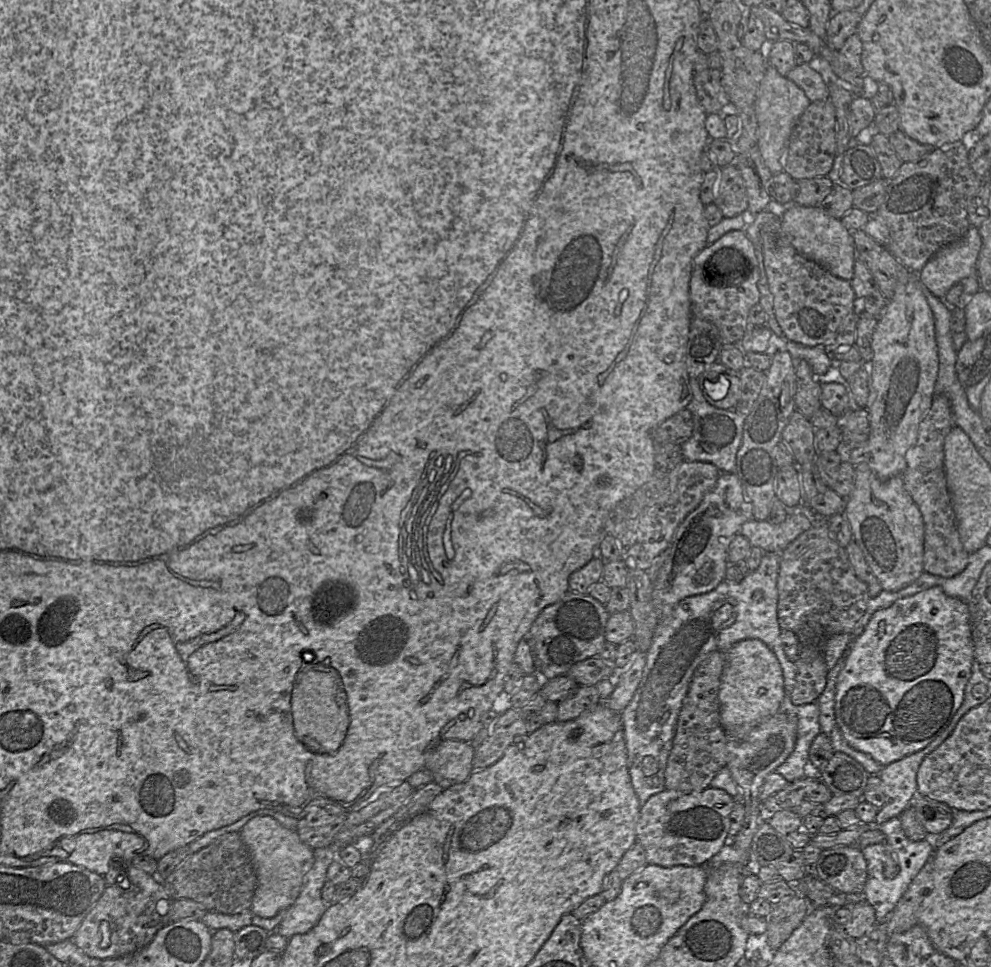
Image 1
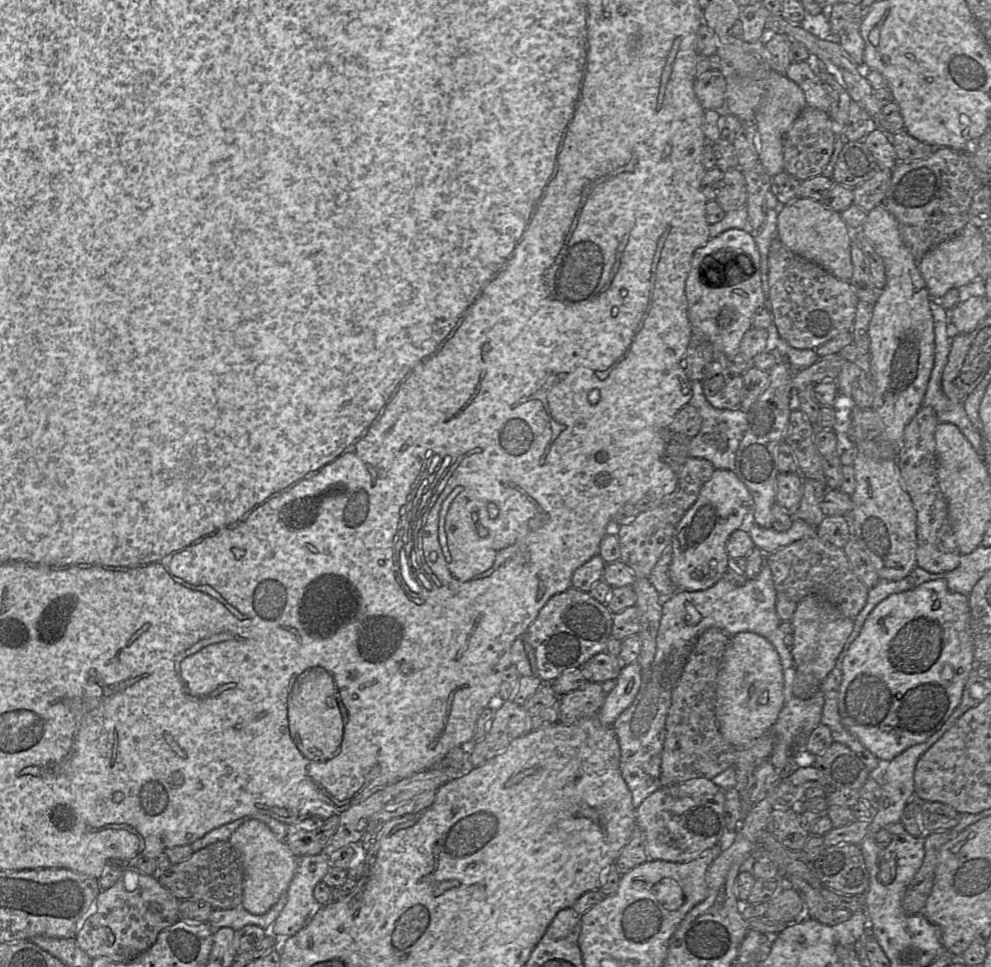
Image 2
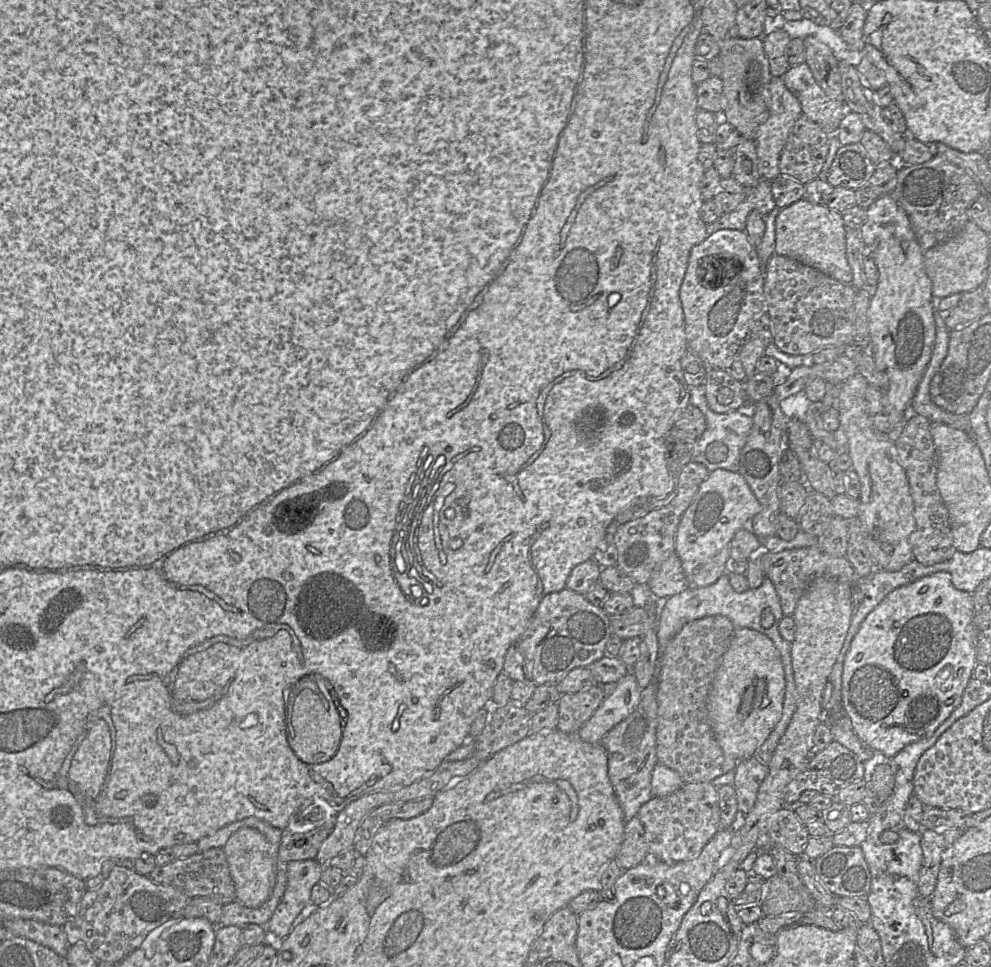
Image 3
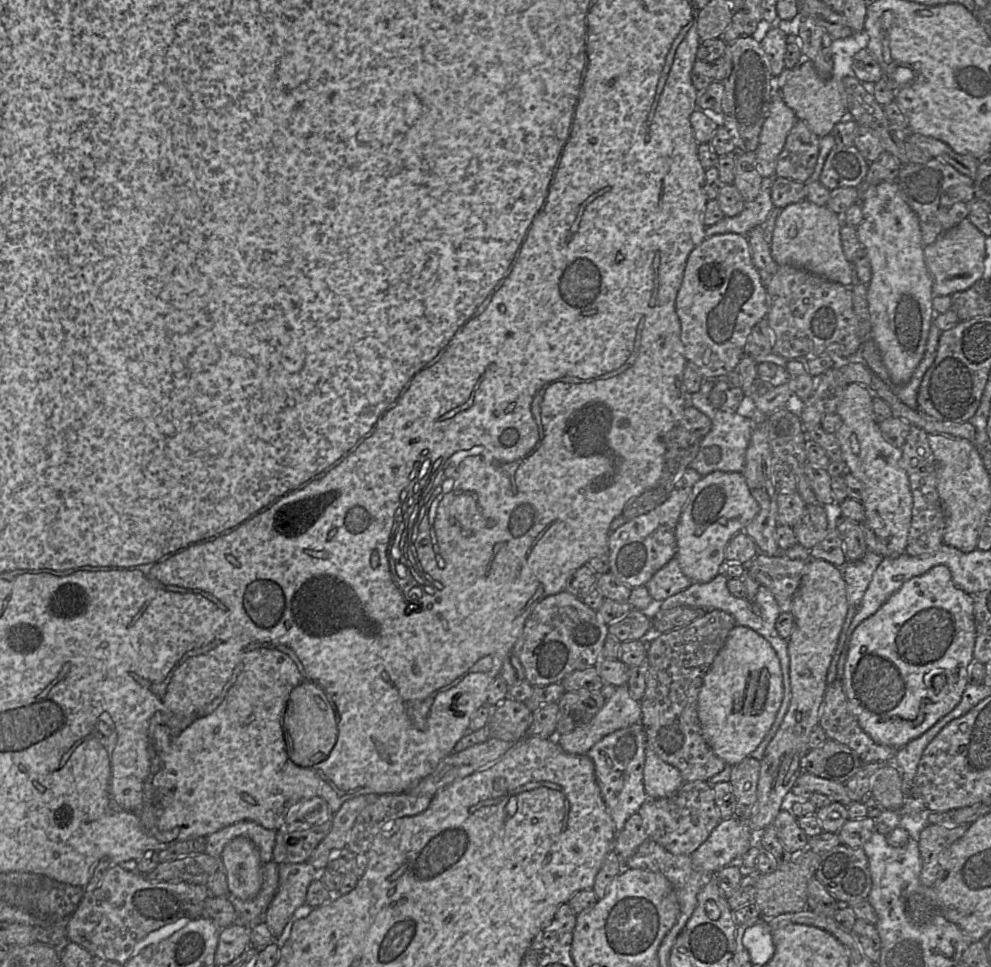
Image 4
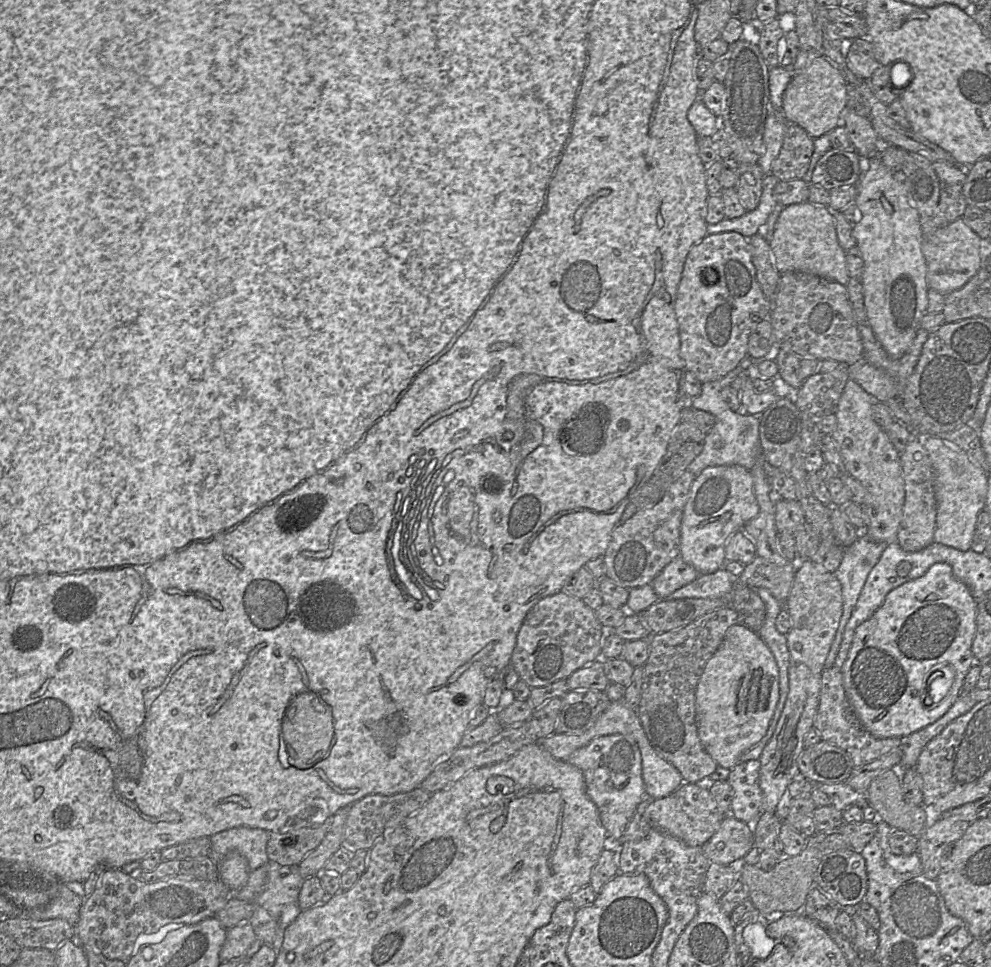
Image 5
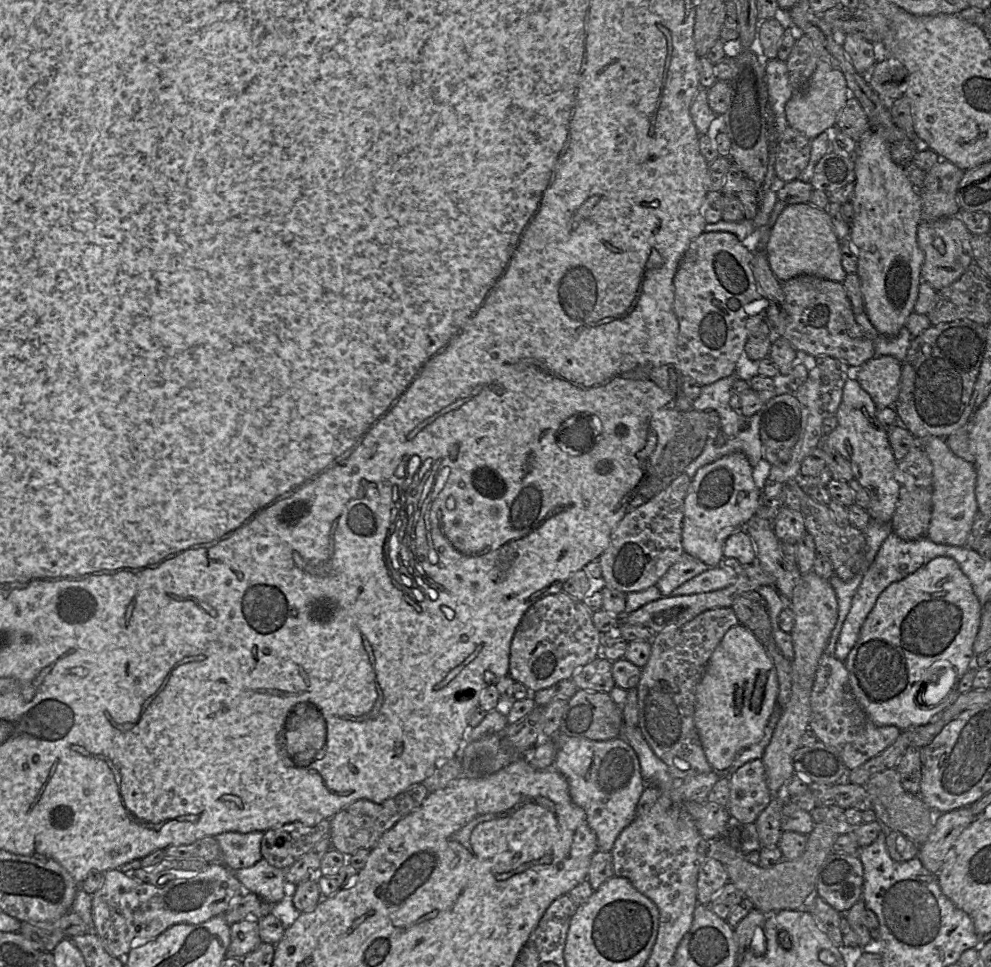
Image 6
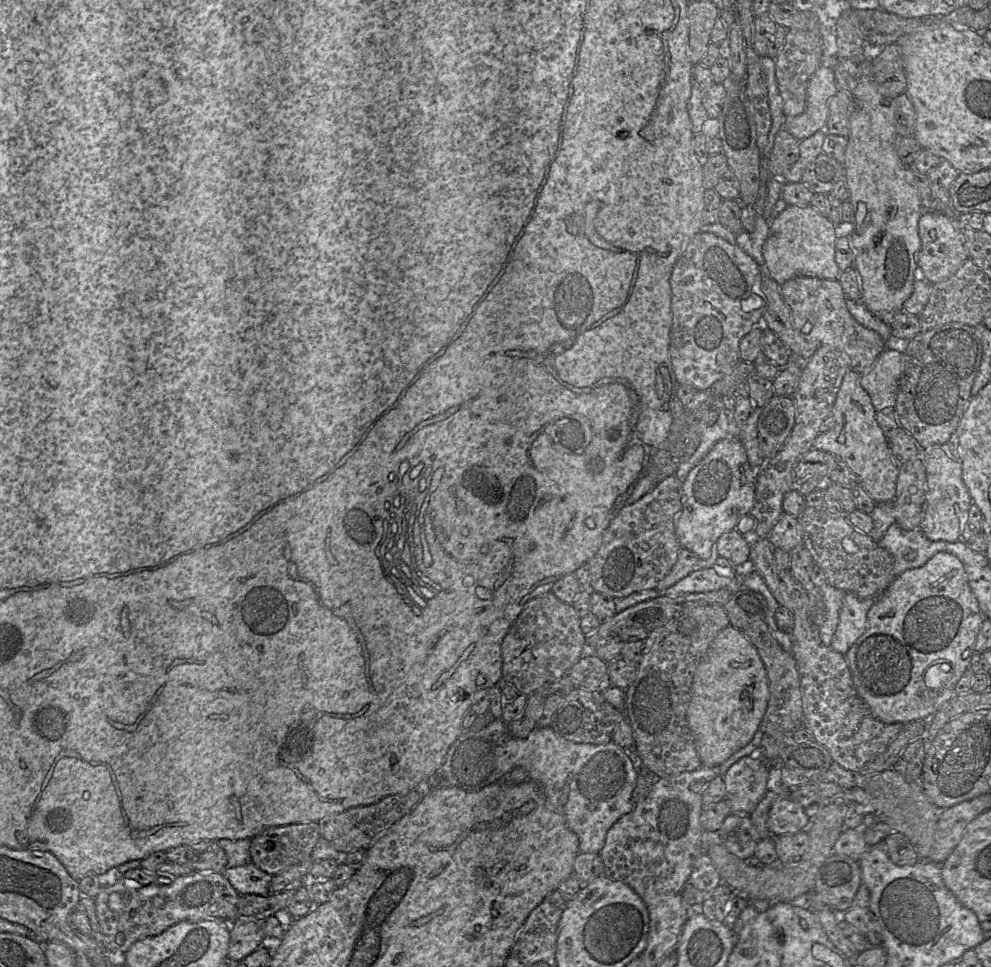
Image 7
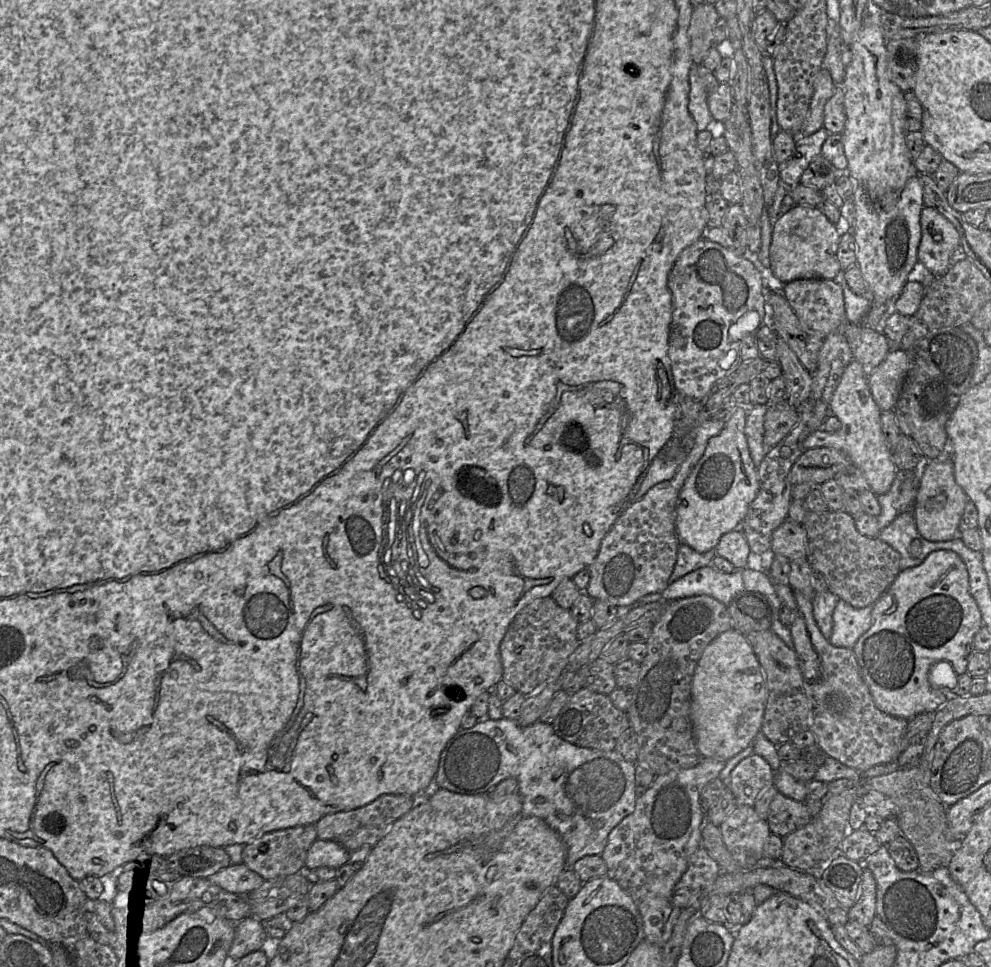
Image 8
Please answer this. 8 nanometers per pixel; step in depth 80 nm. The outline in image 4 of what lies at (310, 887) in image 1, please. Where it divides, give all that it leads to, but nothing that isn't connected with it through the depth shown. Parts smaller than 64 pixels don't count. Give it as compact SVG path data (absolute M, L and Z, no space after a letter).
M308 862L280 863L278 872L278 887L263 918L274 938L280 937L296 909L306 904L308 886L320 873Z

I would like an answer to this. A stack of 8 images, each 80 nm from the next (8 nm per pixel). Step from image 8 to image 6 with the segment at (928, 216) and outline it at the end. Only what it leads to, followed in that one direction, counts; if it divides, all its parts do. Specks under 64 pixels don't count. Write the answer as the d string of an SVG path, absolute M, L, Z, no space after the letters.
M958 216L931 222L921 221L917 229L917 240L924 254L921 268L922 280L939 291L959 279L974 261L971 247L972 235Z

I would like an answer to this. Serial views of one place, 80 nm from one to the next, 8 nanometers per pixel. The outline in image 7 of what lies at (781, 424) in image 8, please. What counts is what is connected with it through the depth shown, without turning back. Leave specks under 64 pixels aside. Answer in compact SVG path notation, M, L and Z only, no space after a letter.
M774 395L762 408L758 438L764 459L775 456L782 449L795 425L795 414L792 397Z

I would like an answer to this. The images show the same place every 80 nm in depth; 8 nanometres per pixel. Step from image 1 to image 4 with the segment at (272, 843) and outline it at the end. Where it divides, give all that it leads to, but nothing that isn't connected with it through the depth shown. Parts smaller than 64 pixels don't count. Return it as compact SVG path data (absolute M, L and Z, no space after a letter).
M233 838L223 848L223 862L231 897L252 899L261 890L263 883L259 851L247 838Z

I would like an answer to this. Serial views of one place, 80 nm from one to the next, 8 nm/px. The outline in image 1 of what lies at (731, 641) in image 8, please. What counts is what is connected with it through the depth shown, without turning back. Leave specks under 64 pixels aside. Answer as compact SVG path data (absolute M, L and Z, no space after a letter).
M759 639L737 642L728 652L719 688L721 722L725 732L745 734L779 712L785 696L784 676L775 653Z

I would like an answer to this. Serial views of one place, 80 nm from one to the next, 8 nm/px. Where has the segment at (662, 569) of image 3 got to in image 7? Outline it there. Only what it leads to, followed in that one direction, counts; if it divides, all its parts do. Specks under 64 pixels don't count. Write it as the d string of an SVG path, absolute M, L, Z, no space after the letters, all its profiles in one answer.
M716 545L708 559L702 559L690 550L680 547L676 563L671 568L670 572L658 583L656 589L664 593L666 589L676 584L691 572L706 567L713 567L718 557L720 556L717 553Z

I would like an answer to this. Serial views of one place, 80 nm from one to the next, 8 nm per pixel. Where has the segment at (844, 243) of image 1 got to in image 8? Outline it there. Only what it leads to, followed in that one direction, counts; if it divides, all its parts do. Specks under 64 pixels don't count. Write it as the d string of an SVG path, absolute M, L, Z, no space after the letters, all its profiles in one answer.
M794 205L788 212L773 221L770 245L770 267L767 276L777 285L796 279L821 278L833 280L843 271L837 260L841 227L836 226L814 206Z

